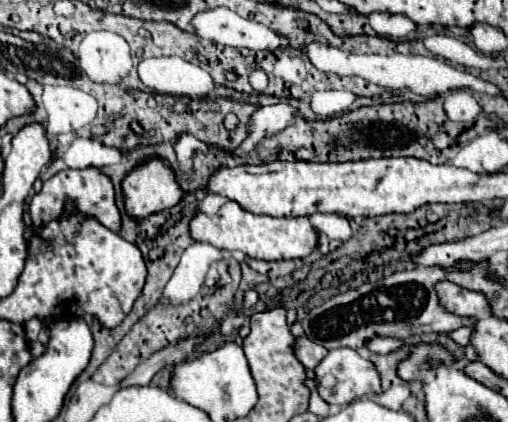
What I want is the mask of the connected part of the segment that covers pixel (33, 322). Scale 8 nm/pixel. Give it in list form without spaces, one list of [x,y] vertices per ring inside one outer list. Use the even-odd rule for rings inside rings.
[[[31,318],[31,320],[27,320],[27,322],[25,322],[25,332],[27,332],[27,340],[29,340],[29,344],[33,344],[33,342],[37,340],[39,332],[41,332],[41,322],[39,322],[39,318]]]

